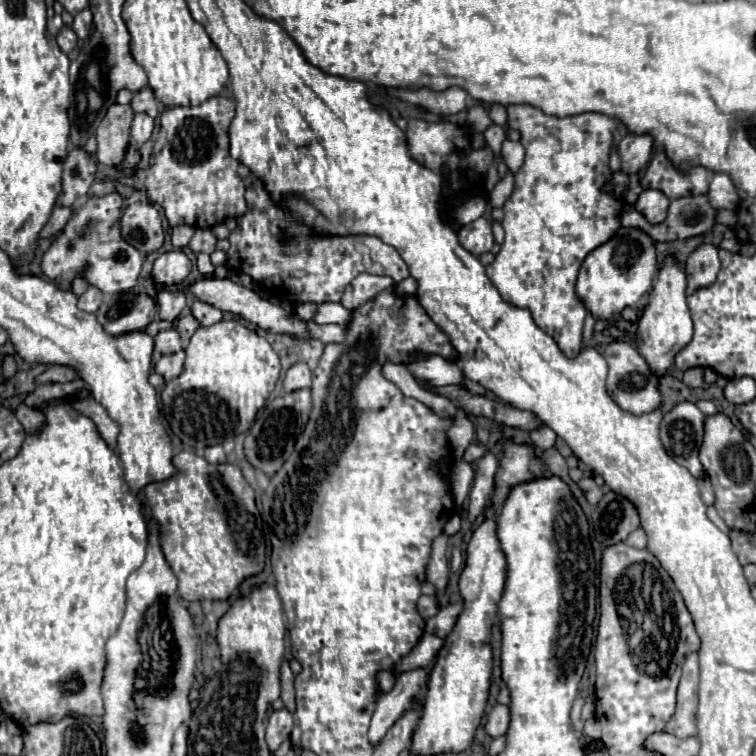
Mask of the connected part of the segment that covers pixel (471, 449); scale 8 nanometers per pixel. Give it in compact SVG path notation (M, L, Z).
M472 443L466 449L463 456L463 460L468 463L472 463L475 460L481 458L486 452L487 449L484 446Z

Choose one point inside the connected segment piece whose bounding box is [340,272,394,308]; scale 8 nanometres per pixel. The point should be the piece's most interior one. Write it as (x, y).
(362, 288)

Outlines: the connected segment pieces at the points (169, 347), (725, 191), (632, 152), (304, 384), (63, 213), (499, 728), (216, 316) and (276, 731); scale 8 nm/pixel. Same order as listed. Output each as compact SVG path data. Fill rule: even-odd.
M162 330L156 334L156 352L160 354L174 354L182 350L182 342L176 330Z
M714 174L712 182L710 182L710 190L708 190L708 200L714 208L726 208L726 210L734 210L738 206L738 194L736 188L730 180L728 174Z
M624 136L620 146L618 146L618 154L622 160L622 172L626 174L634 174L640 172L650 156L652 156L652 138L650 136Z
M304 362L294 364L284 376L284 390L286 392L294 392L294 390L300 390L300 388L310 388L310 384L312 384L312 372Z
M54 208L48 224L40 232L40 238L50 238L50 236L56 236L58 232L62 232L68 218L70 218L70 208Z
M496 704L492 708L492 712L488 714L488 722L486 722L486 732L496 738L508 732L508 724L510 724L510 708Z
M200 300L192 302L192 314L202 326L212 326L222 320L222 312L218 308L212 308L210 304L204 304Z
M286 708L270 714L268 726L266 726L266 742L268 742L270 752L276 752L278 746L284 742L284 738L290 736L292 726L294 726L294 718Z

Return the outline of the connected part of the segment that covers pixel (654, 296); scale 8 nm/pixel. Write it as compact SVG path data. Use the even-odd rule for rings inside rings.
M668 256L658 272L658 280L648 294L648 304L644 306L644 312L638 320L636 346L638 352L648 360L648 364L652 364L652 370L662 376L672 364L676 352L680 352L680 348L684 348L688 340L692 340L692 320L686 306L686 272L676 262L676 258Z

